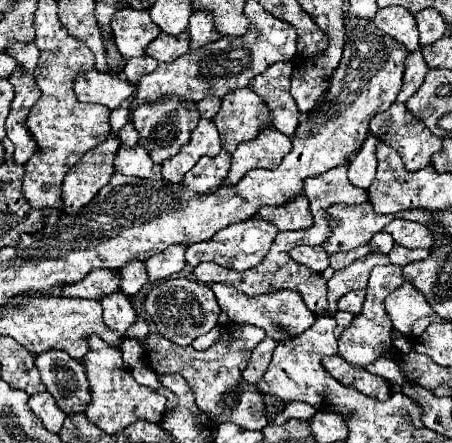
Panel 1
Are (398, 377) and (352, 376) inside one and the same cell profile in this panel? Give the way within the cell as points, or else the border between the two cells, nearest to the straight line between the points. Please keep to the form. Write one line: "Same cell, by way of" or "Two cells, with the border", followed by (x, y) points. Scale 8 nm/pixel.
Two cells, with the border (365, 368), (368, 372), (370, 372), (370, 374), (382, 376), (382, 378), (388, 380), (388, 382), (391, 383), (391, 385)

